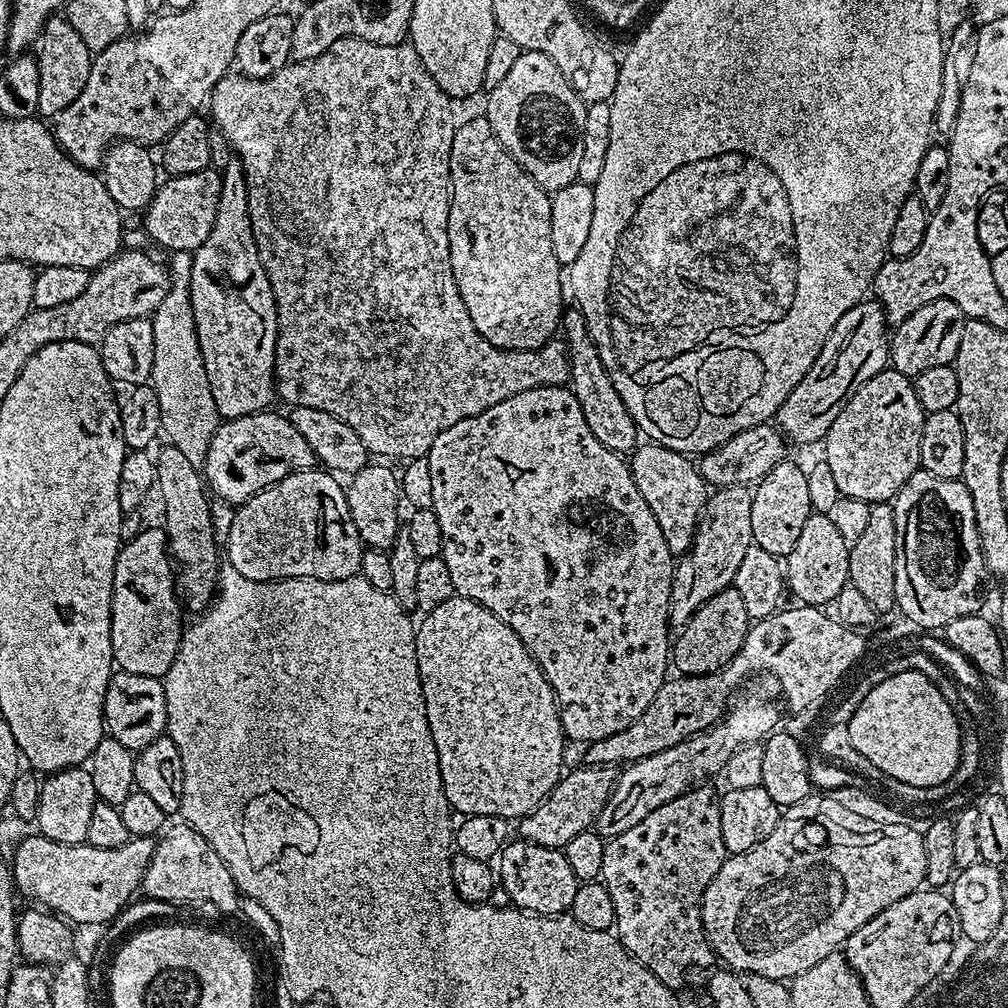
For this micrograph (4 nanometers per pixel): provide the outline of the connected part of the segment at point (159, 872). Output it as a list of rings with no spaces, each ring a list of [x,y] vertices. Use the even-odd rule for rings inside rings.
[[[169,827],[156,840],[156,849],[140,883],[143,895],[150,900],[168,900],[177,906],[184,906],[187,900],[201,900],[224,912],[235,913],[239,909],[242,893],[230,870],[224,865],[222,858],[218,858],[218,854],[212,849],[212,843],[190,827],[179,827]]]

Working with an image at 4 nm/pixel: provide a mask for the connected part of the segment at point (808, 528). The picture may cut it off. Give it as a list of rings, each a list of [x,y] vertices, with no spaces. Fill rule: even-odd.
[[[813,511],[806,518],[806,526],[802,526],[802,535],[798,538],[798,546],[790,550],[786,557],[786,588],[797,596],[804,606],[828,606],[836,601],[842,590],[848,585],[850,570],[849,544],[838,526],[834,526],[831,515]]]

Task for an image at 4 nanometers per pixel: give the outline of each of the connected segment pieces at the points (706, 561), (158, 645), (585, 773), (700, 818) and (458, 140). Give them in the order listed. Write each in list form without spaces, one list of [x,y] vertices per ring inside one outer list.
[[[747,487],[717,488],[704,503],[704,514],[696,528],[692,546],[679,557],[672,577],[672,601],[668,618],[673,629],[679,630],[714,594],[733,587],[738,568],[746,558],[746,552],[754,547],[750,510],[752,492]]]
[[[145,527],[134,539],[121,543],[120,553],[116,556],[116,561],[114,562],[114,578],[112,579],[112,659],[115,667],[119,669],[119,671],[129,672],[130,674],[142,674],[143,676],[158,676],[163,678],[170,670],[170,666],[174,662],[174,658],[180,649],[180,637],[182,635],[180,612],[182,613],[182,605],[176,594],[176,578],[173,565],[170,563],[169,553],[166,551],[166,537],[163,527]]]
[[[579,766],[573,772],[565,771],[554,790],[529,816],[521,816],[518,821],[519,839],[529,840],[538,846],[565,849],[584,831],[596,823],[603,806],[616,785],[618,772],[612,766]]]
[[[695,786],[684,795],[658,807],[653,813],[625,833],[612,837],[603,845],[599,879],[614,902],[614,935],[620,945],[642,966],[646,966],[663,984],[680,990],[691,968],[713,967],[714,953],[704,932],[700,906],[706,886],[718,874],[729,853],[722,838],[720,796],[710,786]]]
[[[484,114],[474,117],[473,120],[466,121],[465,124],[463,121],[457,127],[454,134],[454,142],[450,146],[450,178],[452,179],[448,202],[450,266],[454,274],[454,282],[458,286],[458,294],[462,298],[462,302],[466,302],[466,310],[470,314],[470,322],[474,322],[478,334],[482,334],[482,338],[486,338],[486,342],[490,342],[499,348],[504,348],[505,350],[534,350],[535,348],[541,348],[543,344],[547,344],[549,340],[557,335],[558,329],[562,324],[562,309],[565,307],[565,305],[563,306],[564,296],[566,300],[565,285],[564,288],[560,285],[562,266],[558,262],[558,258],[554,258],[554,246],[550,246],[551,195],[540,188],[538,182],[534,182],[534,178],[530,178],[530,174],[526,174],[526,170],[505,150],[502,142],[498,142],[487,115]]]

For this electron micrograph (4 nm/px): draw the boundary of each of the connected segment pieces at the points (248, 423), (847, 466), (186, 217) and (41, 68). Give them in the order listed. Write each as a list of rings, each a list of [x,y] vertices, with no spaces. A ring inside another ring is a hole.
[[[265,410],[249,416],[224,420],[210,438],[209,450],[202,465],[207,488],[217,501],[239,506],[263,488],[277,484],[295,472],[307,472],[317,463],[306,438],[294,430],[287,415]]]
[[[889,366],[884,371],[874,374],[850,402],[842,409],[842,414],[834,418],[830,430],[824,435],[828,463],[837,483],[841,496],[858,498],[873,505],[895,501],[896,495],[906,486],[906,482],[920,468],[922,450],[922,426],[926,413],[918,402],[916,385],[909,377]]]
[[[209,166],[201,172],[173,176],[165,181],[157,187],[152,201],[143,209],[144,228],[149,238],[168,248],[169,253],[193,253],[202,242],[206,242],[206,234],[210,234],[210,226],[214,226],[214,214],[218,214],[220,172]]]
[[[53,14],[48,17],[43,29],[36,36],[33,45],[34,55],[38,62],[38,104],[36,112],[42,118],[54,118],[70,103],[78,98],[82,87],[89,77],[92,65],[92,53],[84,44],[82,37],[68,22],[67,17]]]

